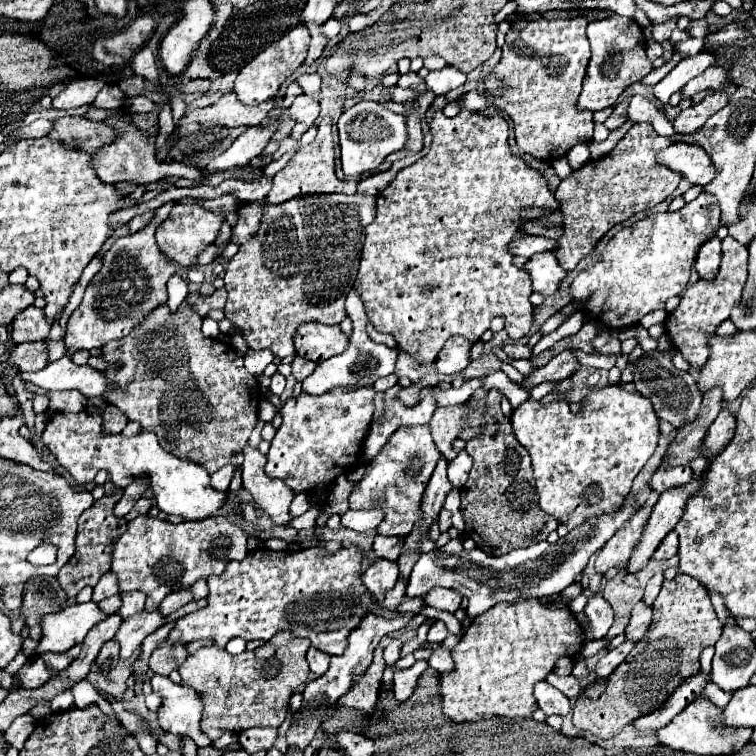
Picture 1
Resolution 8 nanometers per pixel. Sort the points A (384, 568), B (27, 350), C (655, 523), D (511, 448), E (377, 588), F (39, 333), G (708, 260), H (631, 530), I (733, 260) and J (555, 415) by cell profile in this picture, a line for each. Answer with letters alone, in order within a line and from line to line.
A E
B
C
D
F
G
H
I
J

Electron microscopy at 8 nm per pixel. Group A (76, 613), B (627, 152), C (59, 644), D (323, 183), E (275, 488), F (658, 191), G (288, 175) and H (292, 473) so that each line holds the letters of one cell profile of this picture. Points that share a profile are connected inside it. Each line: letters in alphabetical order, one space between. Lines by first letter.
A C
B F
D G
E
H

